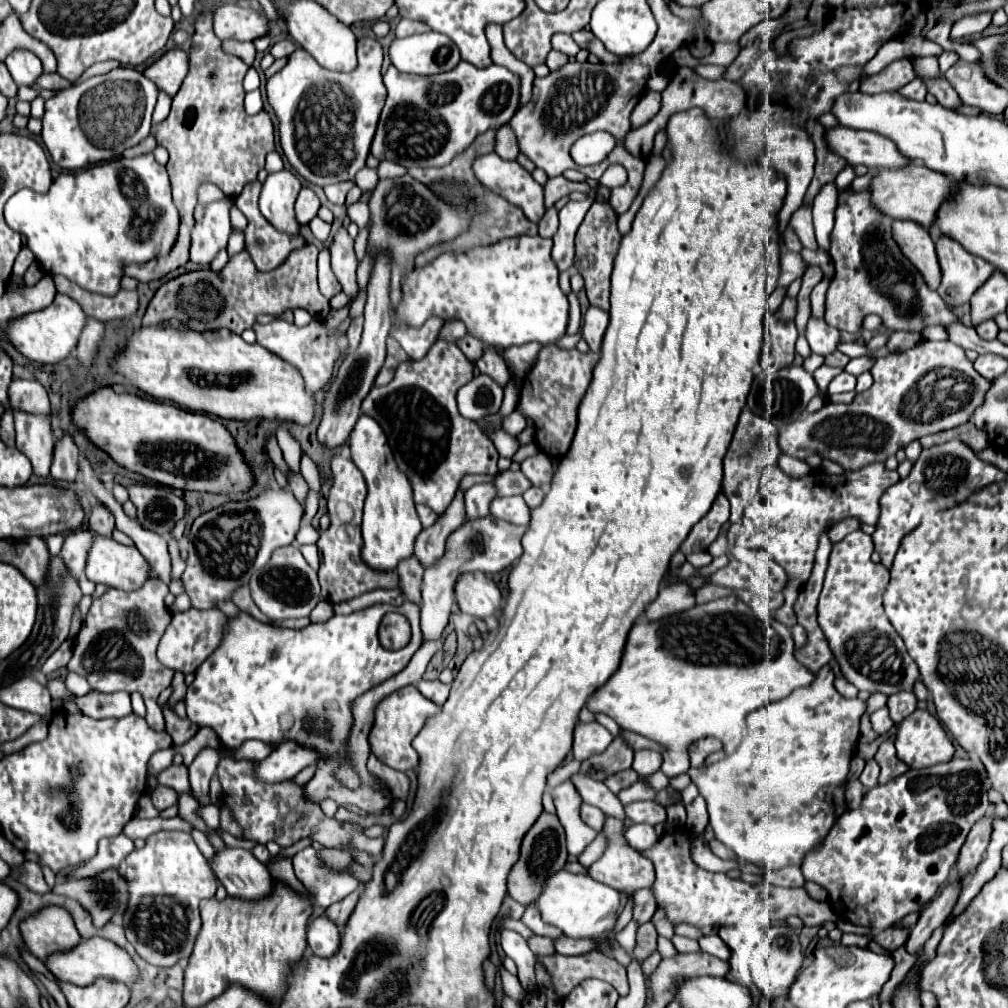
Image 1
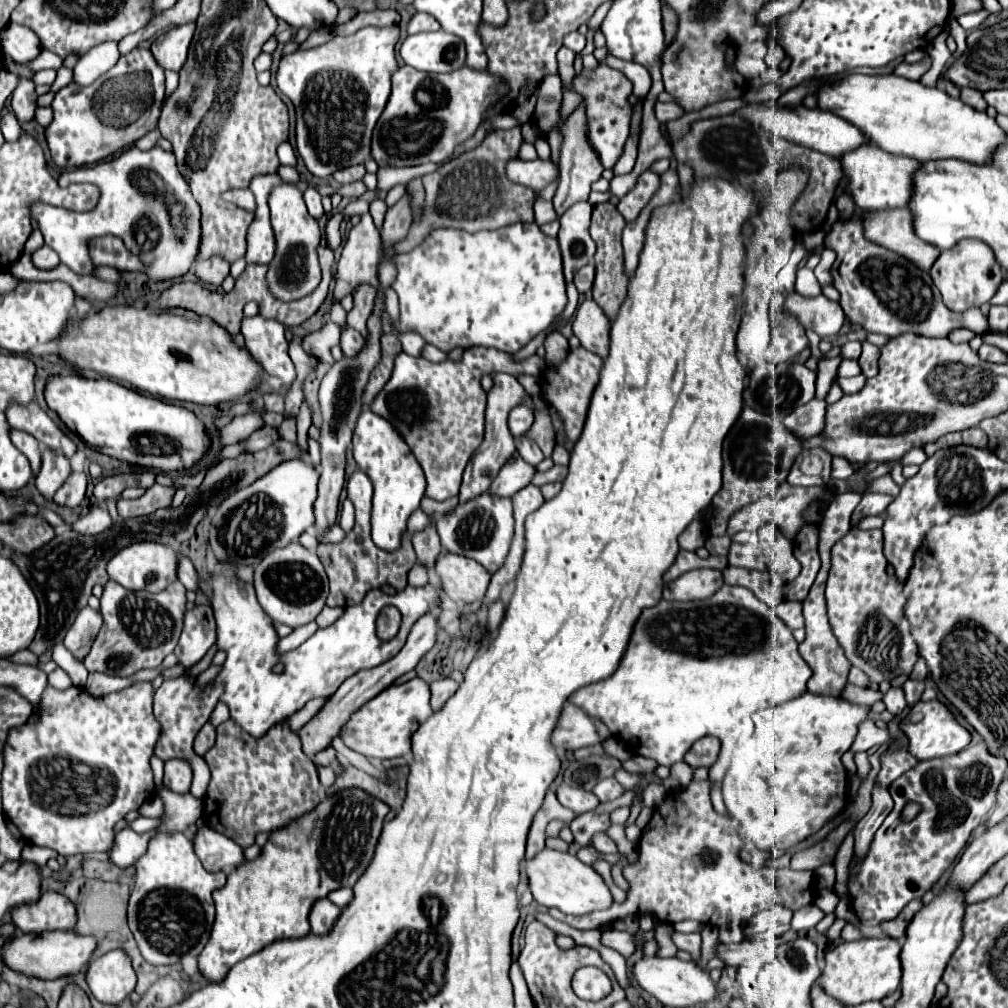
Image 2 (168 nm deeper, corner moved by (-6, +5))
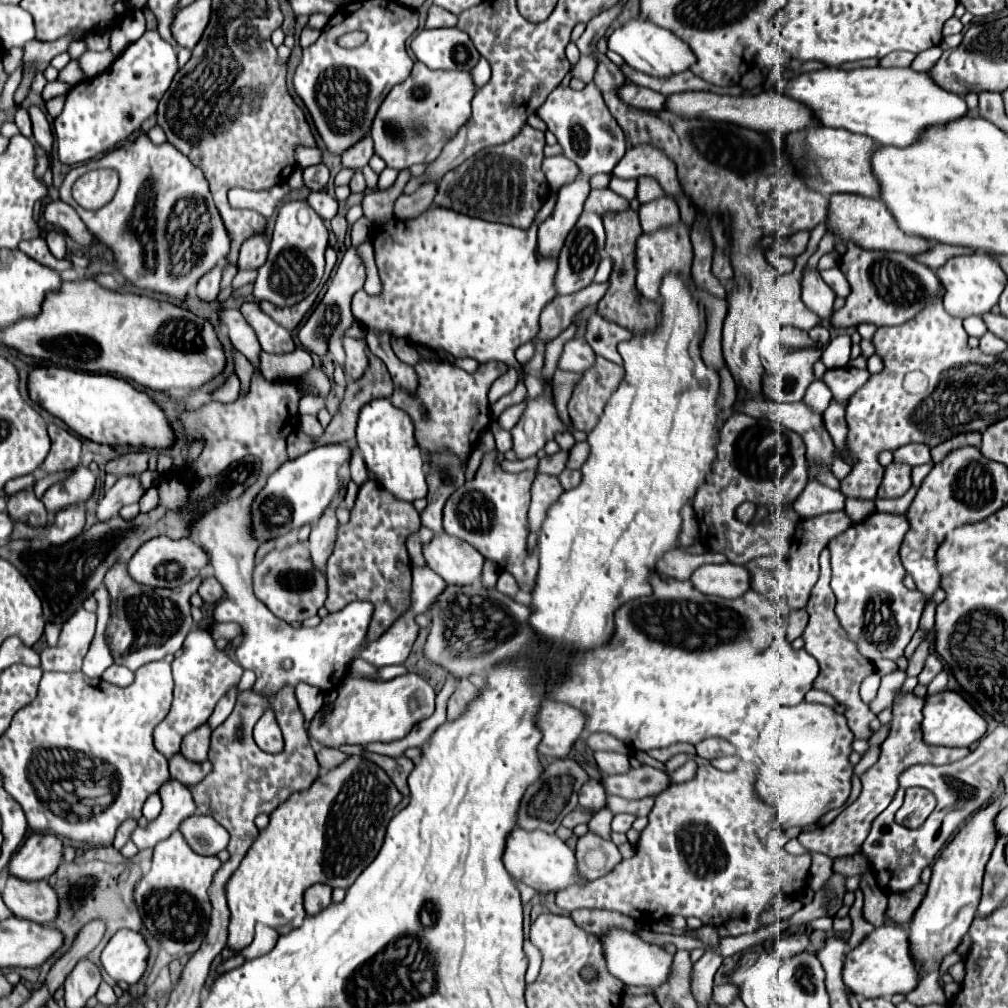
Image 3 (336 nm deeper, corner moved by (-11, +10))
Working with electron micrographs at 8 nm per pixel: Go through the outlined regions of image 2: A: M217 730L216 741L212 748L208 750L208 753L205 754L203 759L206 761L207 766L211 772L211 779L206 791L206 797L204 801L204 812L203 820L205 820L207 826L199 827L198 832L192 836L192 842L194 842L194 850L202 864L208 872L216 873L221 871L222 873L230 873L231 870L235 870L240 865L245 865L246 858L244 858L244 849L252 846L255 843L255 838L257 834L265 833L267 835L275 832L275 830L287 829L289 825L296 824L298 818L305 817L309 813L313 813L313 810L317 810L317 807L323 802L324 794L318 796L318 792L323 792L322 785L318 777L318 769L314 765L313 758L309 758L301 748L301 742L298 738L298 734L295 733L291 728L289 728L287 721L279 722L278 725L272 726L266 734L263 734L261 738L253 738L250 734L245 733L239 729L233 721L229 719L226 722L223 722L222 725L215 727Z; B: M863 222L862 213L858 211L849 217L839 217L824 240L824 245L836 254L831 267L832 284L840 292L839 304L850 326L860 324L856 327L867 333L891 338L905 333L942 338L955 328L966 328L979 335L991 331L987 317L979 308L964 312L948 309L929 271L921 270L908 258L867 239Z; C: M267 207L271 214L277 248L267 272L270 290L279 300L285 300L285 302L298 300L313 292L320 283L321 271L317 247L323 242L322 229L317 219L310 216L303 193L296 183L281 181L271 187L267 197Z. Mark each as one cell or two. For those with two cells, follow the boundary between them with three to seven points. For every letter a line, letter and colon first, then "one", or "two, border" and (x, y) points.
A: two, border (207, 825), (231, 837), (243, 849)
B: one
C: one

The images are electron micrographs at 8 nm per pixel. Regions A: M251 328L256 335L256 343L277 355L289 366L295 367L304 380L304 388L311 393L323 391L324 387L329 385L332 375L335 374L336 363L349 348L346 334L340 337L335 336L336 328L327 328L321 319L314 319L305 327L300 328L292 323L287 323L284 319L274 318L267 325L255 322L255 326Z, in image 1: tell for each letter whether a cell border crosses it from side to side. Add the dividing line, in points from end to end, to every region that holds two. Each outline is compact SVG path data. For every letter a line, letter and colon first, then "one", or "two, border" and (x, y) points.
A: one

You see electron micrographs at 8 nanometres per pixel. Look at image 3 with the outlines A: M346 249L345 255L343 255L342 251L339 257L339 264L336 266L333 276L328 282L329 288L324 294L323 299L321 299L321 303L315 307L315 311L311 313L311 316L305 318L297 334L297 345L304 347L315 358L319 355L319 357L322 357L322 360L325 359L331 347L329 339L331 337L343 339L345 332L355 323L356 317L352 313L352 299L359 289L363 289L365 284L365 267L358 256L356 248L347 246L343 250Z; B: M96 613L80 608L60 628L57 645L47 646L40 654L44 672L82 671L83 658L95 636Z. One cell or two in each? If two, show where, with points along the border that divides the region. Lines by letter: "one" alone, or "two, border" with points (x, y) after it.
A: one
B: one

